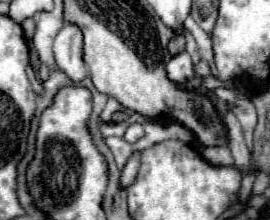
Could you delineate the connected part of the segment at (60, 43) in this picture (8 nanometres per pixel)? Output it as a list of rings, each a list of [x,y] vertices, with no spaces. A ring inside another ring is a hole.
[[[63,25],[53,43],[53,55],[57,67],[73,81],[79,83],[87,77],[83,65],[83,35],[75,25]]]

